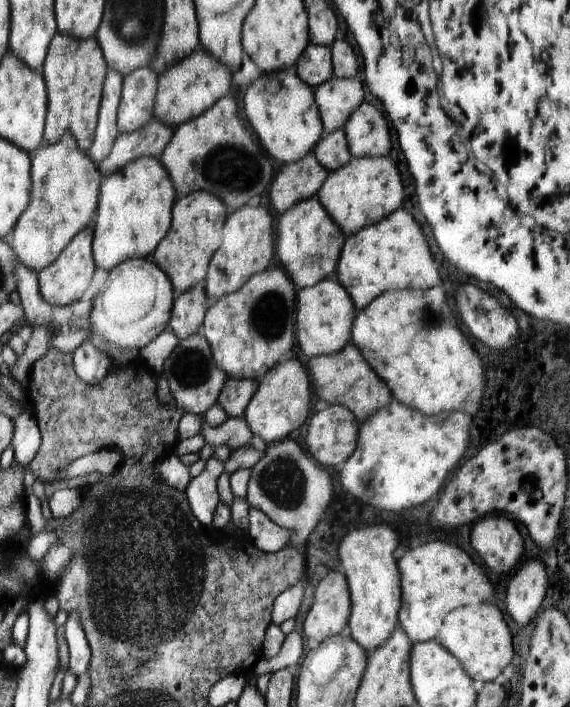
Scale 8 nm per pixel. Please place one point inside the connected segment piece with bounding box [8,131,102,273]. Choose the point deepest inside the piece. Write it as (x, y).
(65, 182)

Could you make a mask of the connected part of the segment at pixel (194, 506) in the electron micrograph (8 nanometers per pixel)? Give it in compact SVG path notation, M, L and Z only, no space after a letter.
M212 455L202 472L192 477L185 488L185 497L200 524L212 528L213 514L221 500L217 489L219 476L225 471L225 461Z

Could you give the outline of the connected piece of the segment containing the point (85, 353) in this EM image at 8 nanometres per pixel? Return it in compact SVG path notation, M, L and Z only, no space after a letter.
M89 340L73 352L73 369L84 384L98 385L109 373L111 362Z

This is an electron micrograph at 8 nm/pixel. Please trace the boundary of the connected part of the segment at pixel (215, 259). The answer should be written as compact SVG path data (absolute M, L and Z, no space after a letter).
M242 206L240 210L228 214L222 242L210 259L206 278L202 282L209 302L237 291L252 275L267 269L274 258L272 240L272 216L266 208Z

